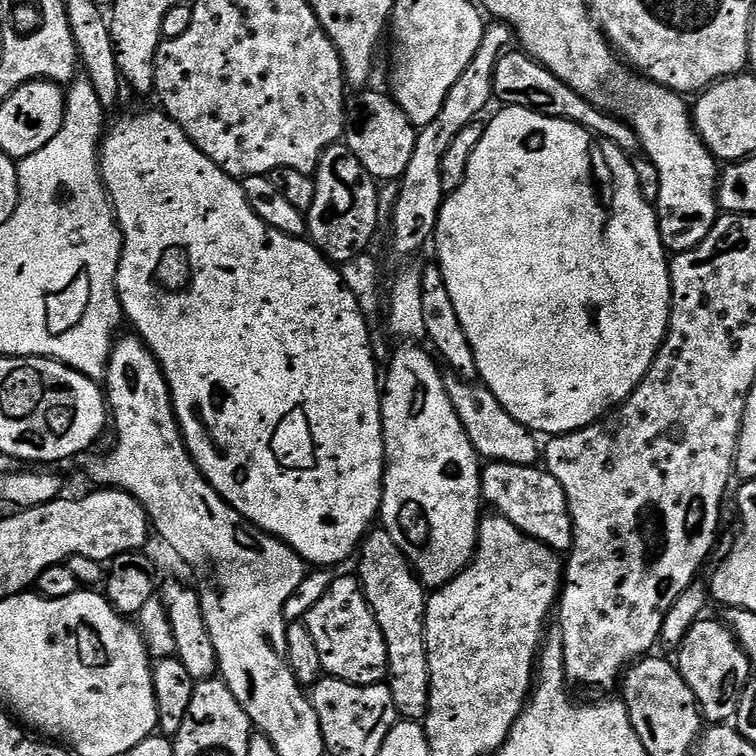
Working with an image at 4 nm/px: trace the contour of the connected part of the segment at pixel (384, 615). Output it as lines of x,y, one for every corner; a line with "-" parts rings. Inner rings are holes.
369,531
358,549
359,556
358,579
364,585
364,597
372,607
372,613
386,642
386,683
394,694
397,713
405,720
423,721
428,714
430,690
430,670
424,641
424,615
428,605
426,589
388,532

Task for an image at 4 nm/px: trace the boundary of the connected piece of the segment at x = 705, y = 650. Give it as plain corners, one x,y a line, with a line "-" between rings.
701,618
686,634
684,641
678,645
680,660
678,667
682,678
686,678
686,686
694,690
694,698
698,698
700,710
705,721
720,726
731,721
740,709
740,699
744,687
750,683
753,665
748,663
748,655
736,640
736,635
729,630
727,623

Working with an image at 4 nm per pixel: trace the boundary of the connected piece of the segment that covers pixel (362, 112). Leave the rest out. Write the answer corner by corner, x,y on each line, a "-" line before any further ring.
360,90
355,93
356,97
349,99
344,105
344,122
346,125
346,143
350,151
356,155
358,162
377,181
399,181
404,175
406,166
410,166
410,157
414,154
414,142
418,135
417,125
410,122
410,118
402,111
391,95
380,92
368,92

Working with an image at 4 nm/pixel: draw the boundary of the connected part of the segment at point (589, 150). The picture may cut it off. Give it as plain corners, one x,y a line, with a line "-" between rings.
507,106
499,109
501,112
489,122
480,133
478,146
470,154
470,162
466,166
466,174
462,178
462,186
458,186
456,192
449,192
445,195
444,204
440,207
440,217
436,223
436,234
434,245
436,244
436,256
438,266
442,270
442,278
446,278
446,290
450,290
450,302
454,302
454,310
458,310
458,322
462,322
462,330
466,330
466,338
470,338
470,346
474,350
476,365
480,371
479,379
484,387
498,398
498,402
511,416
522,426
526,426
534,434
545,432
545,437
565,436
567,432
576,432
579,428
585,428
599,420
601,416
612,411
617,404
623,404
626,398
646,378
658,350
664,344
664,335
668,332
668,319
672,313
672,274
670,271
670,256
664,246
664,240
660,236
660,223
656,221
656,210
653,201
644,197
642,190
638,186
638,174
634,174
634,166
629,153
618,150
609,140
602,140
599,136
594,136
586,131
581,124
575,124
569,120
559,120
538,114
534,110
525,108
509,108

